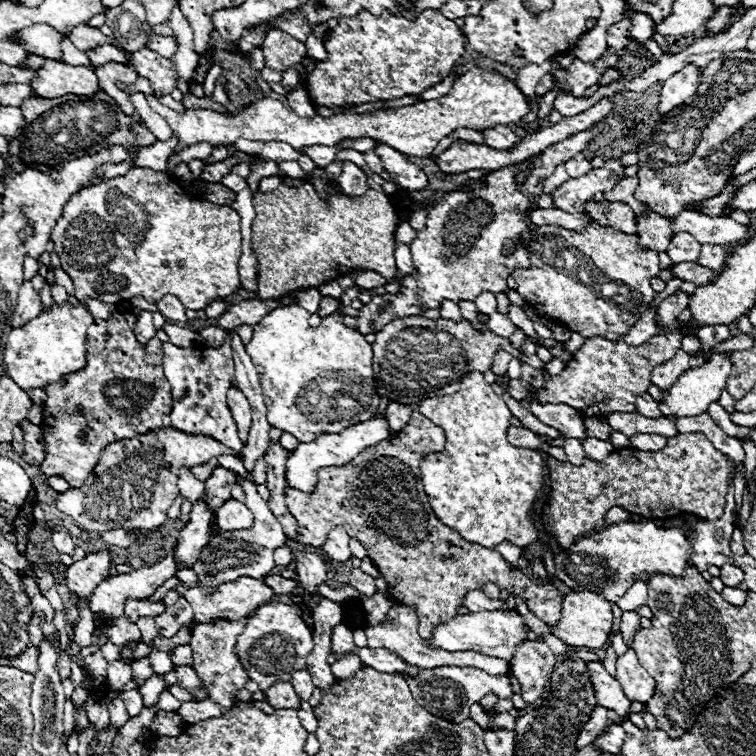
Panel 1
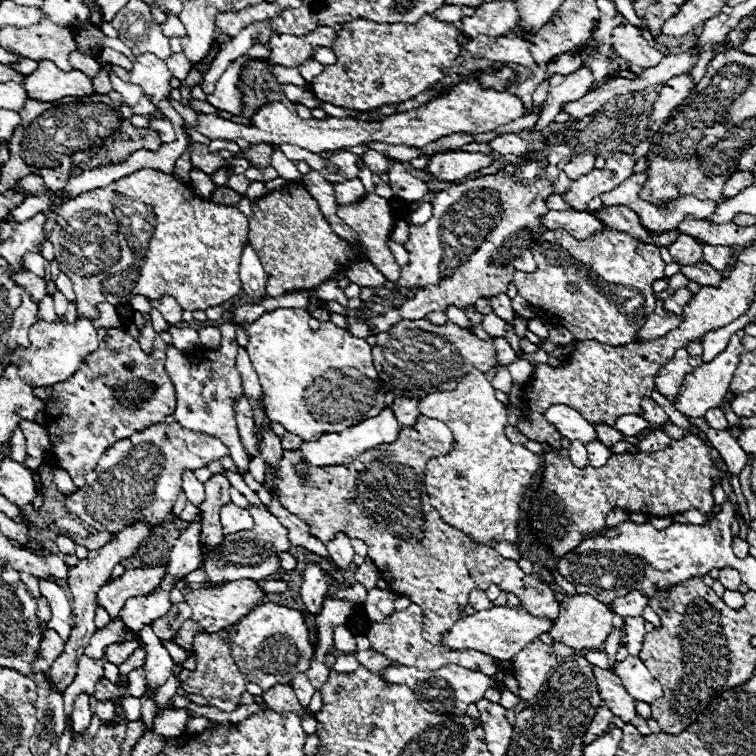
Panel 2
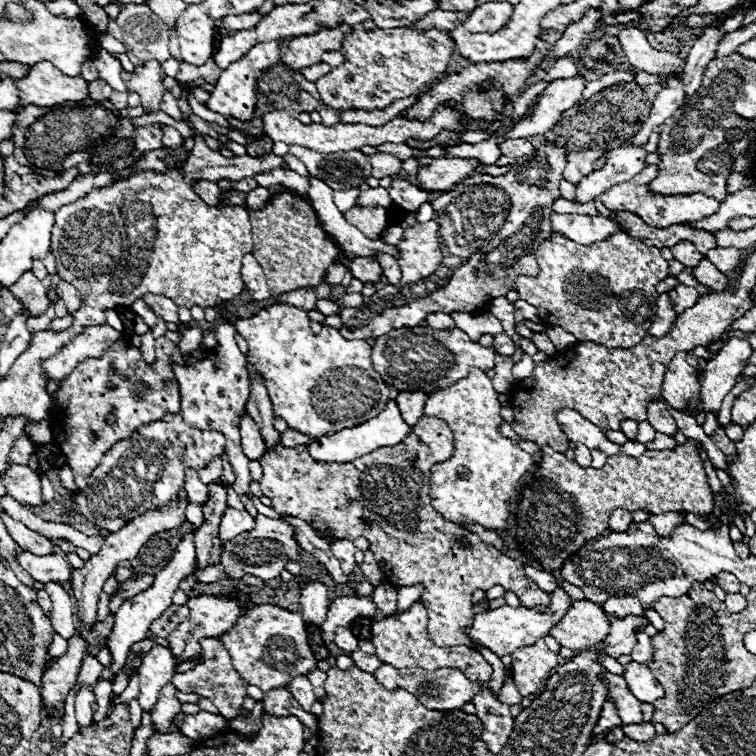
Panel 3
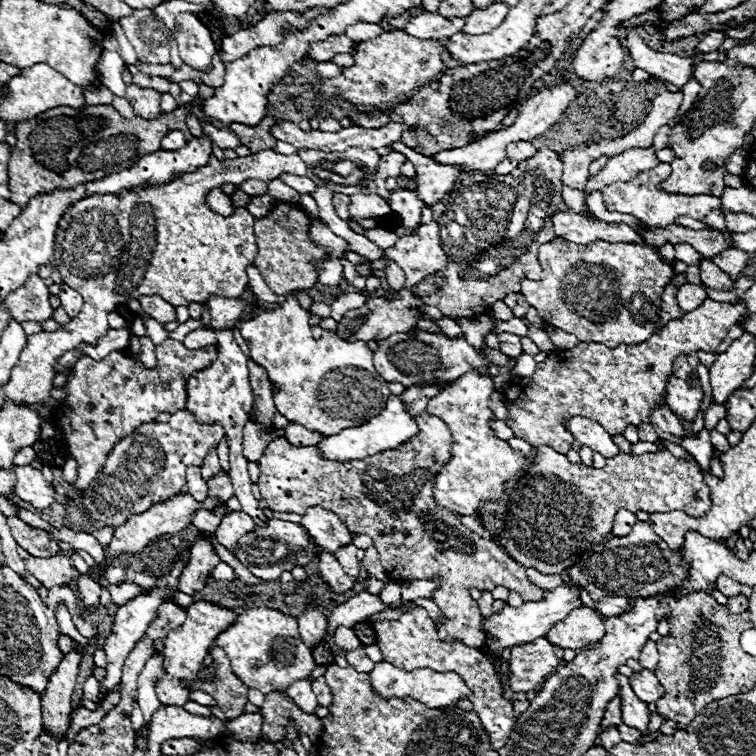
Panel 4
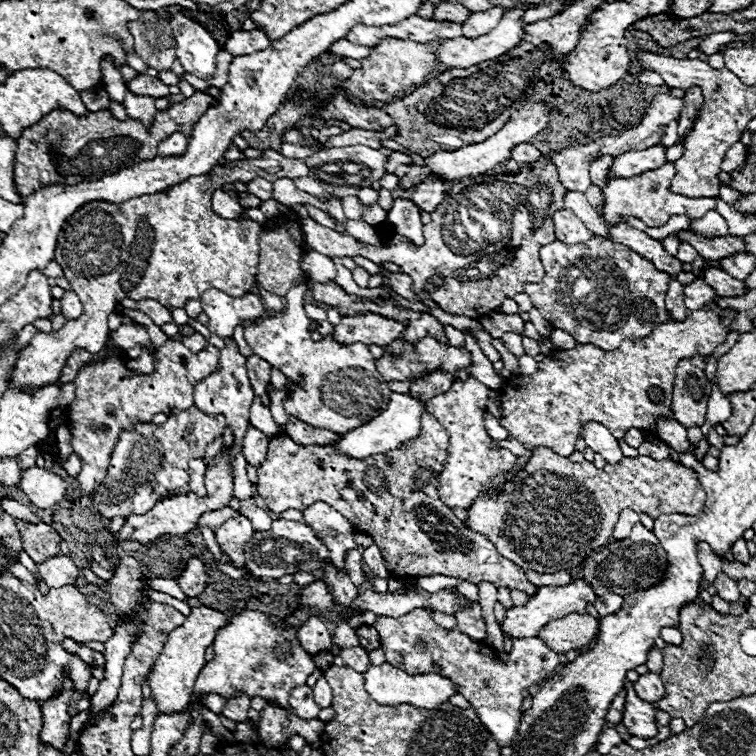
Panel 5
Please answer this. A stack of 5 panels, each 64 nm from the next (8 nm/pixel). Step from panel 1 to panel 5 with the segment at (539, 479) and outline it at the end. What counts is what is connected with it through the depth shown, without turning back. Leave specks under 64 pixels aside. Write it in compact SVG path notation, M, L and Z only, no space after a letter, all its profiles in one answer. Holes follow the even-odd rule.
M468 376L466 380L456 378L456 382L450 386L448 392L430 398L426 404L426 412L436 416L436 420L446 428L450 436L448 458L444 470L440 472L440 482L438 482L438 498L448 508L470 510L470 506L478 496L494 488L494 480L498 476L512 472L518 464L518 456L514 456L510 450L492 446L492 438L484 428L488 394L490 388L486 384Z

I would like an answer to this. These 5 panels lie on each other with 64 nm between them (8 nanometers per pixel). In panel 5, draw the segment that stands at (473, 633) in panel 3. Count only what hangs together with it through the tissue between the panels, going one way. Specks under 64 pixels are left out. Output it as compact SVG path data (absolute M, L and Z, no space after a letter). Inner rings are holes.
M574 580L568 586L556 586L556 588L542 586L538 596L530 598L526 602L526 606L514 606L514 608L506 610L506 616L500 622L500 630L502 630L504 638L510 638L510 640L514 640L514 638L534 638L534 636L538 636L538 632L550 620L560 620L570 612L584 612L586 602L594 602L594 600L596 600L596 594L584 580Z

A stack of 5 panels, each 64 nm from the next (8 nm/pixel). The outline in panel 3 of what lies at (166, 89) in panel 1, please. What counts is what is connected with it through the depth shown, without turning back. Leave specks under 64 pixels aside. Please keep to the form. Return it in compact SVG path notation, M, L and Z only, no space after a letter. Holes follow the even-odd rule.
M148 60L144 66L136 66L130 74L130 80L126 82L130 92L138 92L142 104L146 106L146 112L160 110L160 100L164 92L168 92L162 84L166 74L162 72L162 64L158 60Z

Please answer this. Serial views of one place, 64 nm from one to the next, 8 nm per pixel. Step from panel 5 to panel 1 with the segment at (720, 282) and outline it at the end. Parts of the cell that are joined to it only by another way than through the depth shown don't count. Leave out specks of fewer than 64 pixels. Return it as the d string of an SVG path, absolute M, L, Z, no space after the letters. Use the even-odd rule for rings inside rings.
M690 262L672 264L670 270L672 270L674 278L680 278L684 282L692 282L696 286L702 286L702 284L708 284L708 282L714 280L714 272L712 270L708 270L704 266L698 266L698 264L690 264Z

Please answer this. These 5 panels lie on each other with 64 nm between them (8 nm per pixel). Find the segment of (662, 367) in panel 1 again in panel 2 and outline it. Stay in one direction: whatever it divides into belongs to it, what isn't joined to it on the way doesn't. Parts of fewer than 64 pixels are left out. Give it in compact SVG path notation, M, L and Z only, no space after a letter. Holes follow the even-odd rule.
M678 350L674 354L674 358L670 362L666 362L662 366L662 370L658 370L654 382L656 382L656 390L666 396L668 400L676 398L676 392L684 380L684 376L692 370L692 366L688 364L688 352L686 350Z

